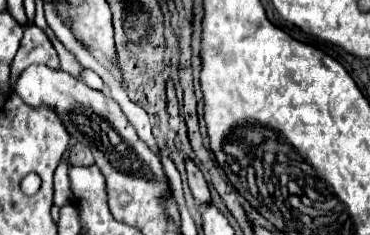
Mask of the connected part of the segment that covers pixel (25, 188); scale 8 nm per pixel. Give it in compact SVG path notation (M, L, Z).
M28 173L28 175L20 181L20 189L22 189L24 195L36 195L38 189L40 189L40 185L42 185L42 181L40 181L40 177L38 177L36 173Z

